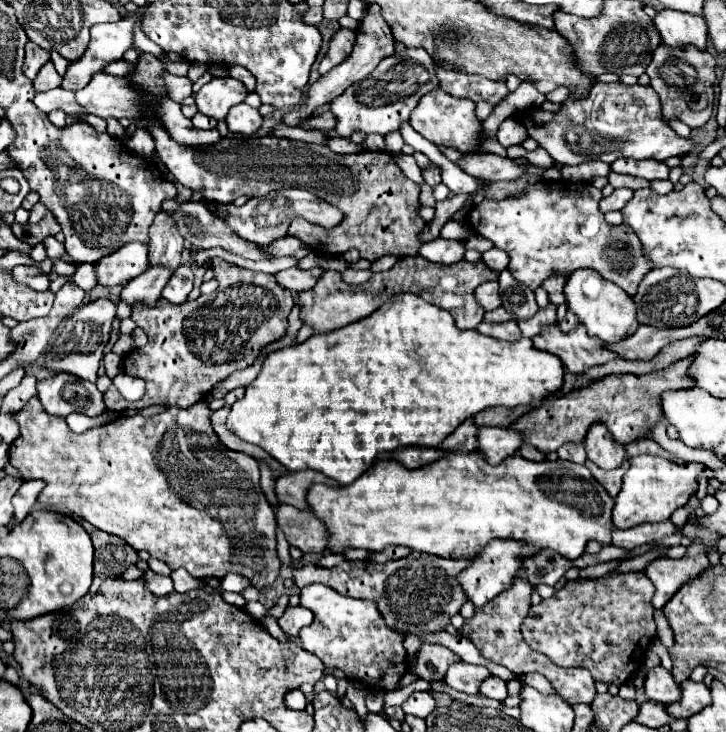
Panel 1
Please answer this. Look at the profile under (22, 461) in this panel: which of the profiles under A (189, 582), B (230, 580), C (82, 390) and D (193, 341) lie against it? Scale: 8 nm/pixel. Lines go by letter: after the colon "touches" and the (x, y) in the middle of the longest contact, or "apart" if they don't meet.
A: touches (188, 571)
B: touches (240, 575)
C: touches (46, 410)
D: touches (189, 405)

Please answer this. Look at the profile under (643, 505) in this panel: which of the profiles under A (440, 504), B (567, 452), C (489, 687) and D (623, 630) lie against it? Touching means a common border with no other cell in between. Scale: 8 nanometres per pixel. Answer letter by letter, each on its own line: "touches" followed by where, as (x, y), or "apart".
A: touches (611, 514)
B: apart
C: apart
D: apart

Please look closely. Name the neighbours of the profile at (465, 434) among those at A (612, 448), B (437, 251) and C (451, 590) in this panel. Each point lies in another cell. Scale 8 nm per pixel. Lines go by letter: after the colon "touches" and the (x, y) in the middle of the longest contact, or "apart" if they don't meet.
A: apart
B: apart
C: apart

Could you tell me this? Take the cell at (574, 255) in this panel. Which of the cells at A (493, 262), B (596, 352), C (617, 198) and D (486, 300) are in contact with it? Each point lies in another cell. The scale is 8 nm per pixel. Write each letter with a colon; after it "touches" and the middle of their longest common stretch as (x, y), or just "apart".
A: touches (506, 253)
B: apart
C: touches (598, 207)
D: apart

